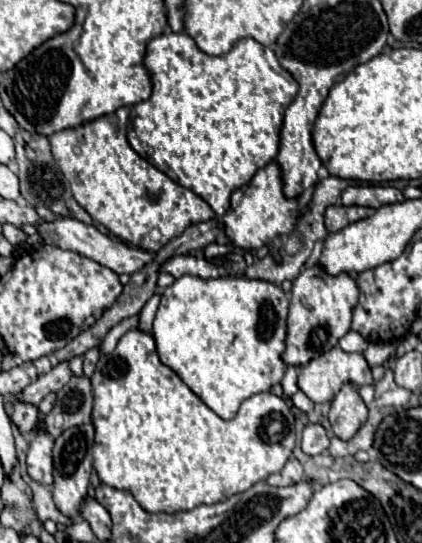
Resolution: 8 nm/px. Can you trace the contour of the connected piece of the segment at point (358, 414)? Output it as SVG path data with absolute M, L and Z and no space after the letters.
M354 383L342 385L332 401L328 419L332 423L332 433L340 439L352 439L368 419L368 407L358 395L358 387Z

